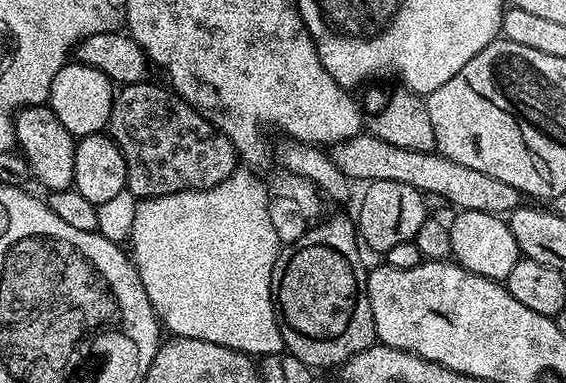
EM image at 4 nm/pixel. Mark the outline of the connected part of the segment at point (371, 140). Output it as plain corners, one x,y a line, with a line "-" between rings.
360,133
349,137
345,141
334,144
329,151
331,160
345,173
347,178
360,184
376,183
377,181
401,181
405,185
413,185
413,189
423,192
424,196
436,195
447,203
452,203
459,211
480,211
490,215
506,216
521,206
521,194
513,185
505,185
505,181
497,181
497,177
488,177
485,173
477,173
477,169
469,169
449,157
435,151
418,151
415,147
400,149
398,145
389,145
389,141
381,141
381,137
374,133

